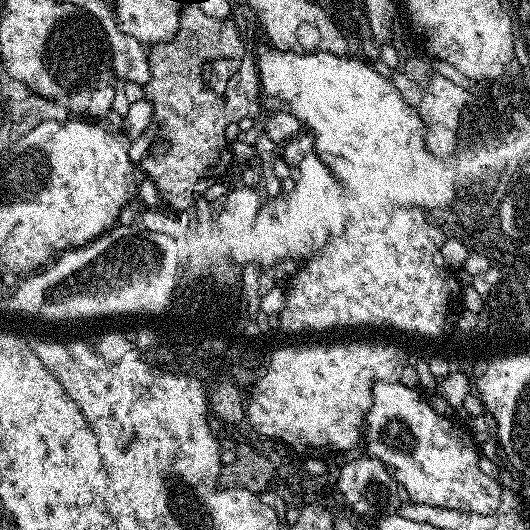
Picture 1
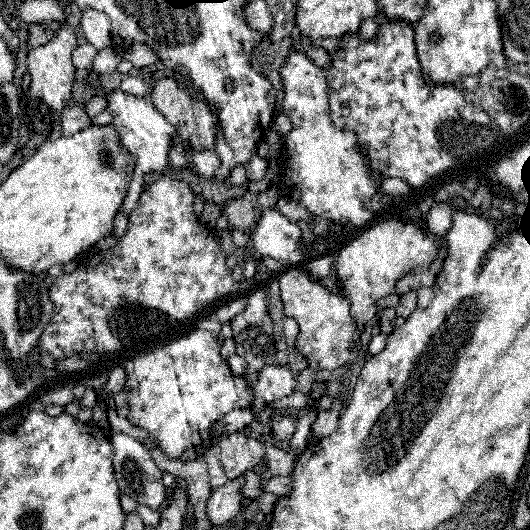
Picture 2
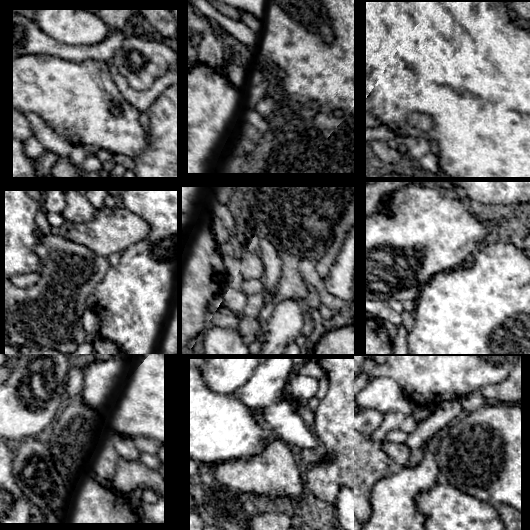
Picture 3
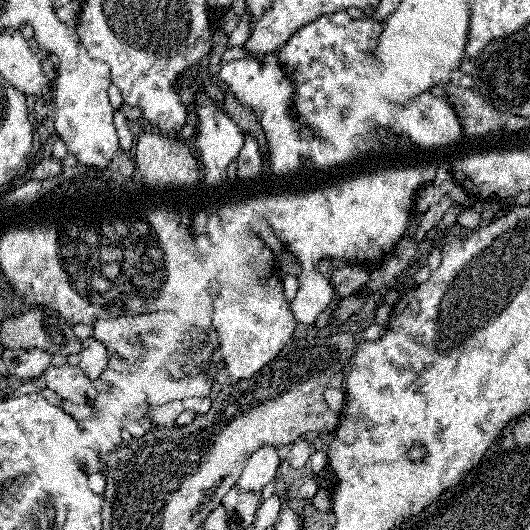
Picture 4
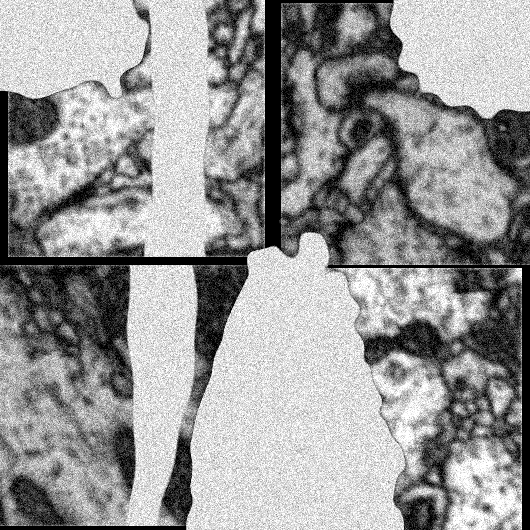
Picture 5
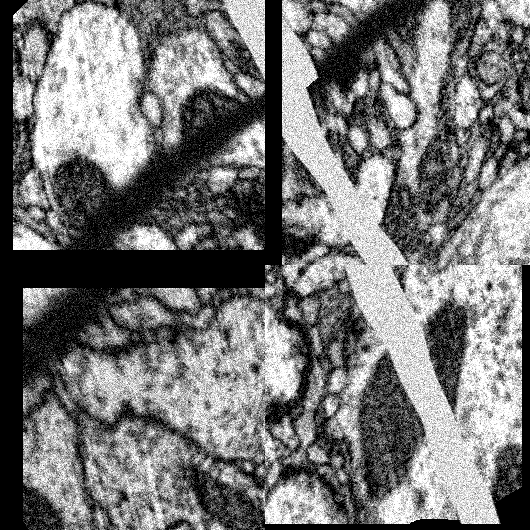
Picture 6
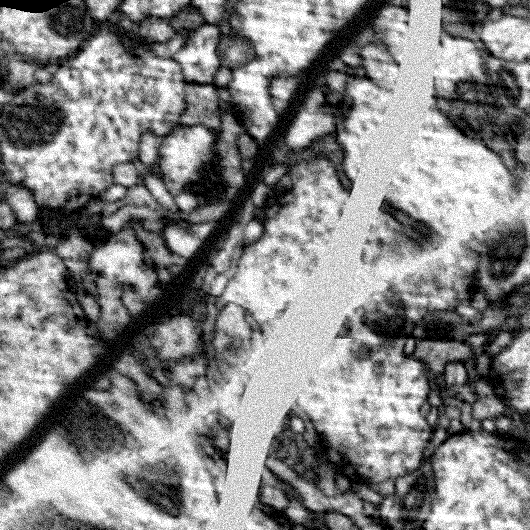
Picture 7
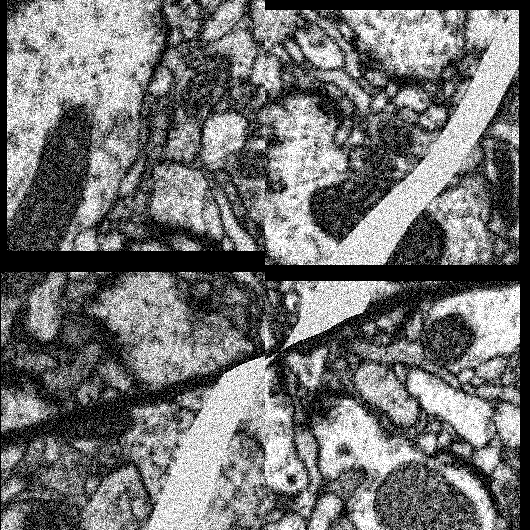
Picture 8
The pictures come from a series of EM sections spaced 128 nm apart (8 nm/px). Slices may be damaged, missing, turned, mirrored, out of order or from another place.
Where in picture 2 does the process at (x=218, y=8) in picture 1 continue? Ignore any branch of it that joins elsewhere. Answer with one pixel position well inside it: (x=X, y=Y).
(x=323, y=172)

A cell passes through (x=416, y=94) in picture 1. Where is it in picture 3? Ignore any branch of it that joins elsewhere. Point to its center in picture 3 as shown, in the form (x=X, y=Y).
(x=147, y=445)

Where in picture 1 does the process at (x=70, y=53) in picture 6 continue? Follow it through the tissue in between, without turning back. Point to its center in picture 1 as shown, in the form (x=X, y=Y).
(x=361, y=127)

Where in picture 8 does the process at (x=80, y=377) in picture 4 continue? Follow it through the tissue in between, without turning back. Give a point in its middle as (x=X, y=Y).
(x=414, y=96)

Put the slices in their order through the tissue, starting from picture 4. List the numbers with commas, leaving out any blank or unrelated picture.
4, 6, 8, 2, 7, 5, 3, 1

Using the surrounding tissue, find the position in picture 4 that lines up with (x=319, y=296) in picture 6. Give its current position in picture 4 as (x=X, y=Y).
(x=339, y=308)

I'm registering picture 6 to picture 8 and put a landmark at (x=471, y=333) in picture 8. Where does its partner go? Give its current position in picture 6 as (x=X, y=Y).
(x=80, y=197)

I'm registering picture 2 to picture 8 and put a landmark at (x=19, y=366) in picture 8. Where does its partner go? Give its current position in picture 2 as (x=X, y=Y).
(x=494, y=199)

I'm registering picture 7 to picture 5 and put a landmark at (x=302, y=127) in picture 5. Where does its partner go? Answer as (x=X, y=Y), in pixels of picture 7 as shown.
(x=254, y=129)

